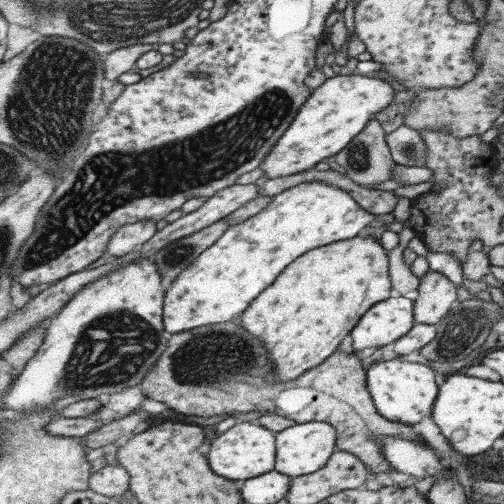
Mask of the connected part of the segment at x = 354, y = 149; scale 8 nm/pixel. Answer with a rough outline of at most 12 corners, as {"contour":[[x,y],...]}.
{"contour":[[377,119],[333,160],[365,188],[389,179],[395,162]]}

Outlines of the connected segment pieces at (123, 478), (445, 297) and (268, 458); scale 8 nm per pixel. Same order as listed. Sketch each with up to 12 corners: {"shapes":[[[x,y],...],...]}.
{"shapes":[[[105,466],[91,477],[91,488],[119,498],[130,490],[122,466]],[[430,268],[418,280],[413,323],[437,324],[460,294]],[[237,422],[211,443],[218,476],[246,481],[275,470],[275,433]]]}

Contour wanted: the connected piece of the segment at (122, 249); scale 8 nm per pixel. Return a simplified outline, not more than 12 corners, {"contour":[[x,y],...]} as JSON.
{"contour":[[147,219],[127,224],[111,236],[108,253],[125,256],[156,234]]}

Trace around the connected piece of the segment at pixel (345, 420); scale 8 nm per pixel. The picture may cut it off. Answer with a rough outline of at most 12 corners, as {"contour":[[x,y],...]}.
{"contour":[[240,318],[174,334],[140,386],[171,412],[264,410],[326,422],[339,451],[391,474],[361,359],[335,351],[275,381]]}

